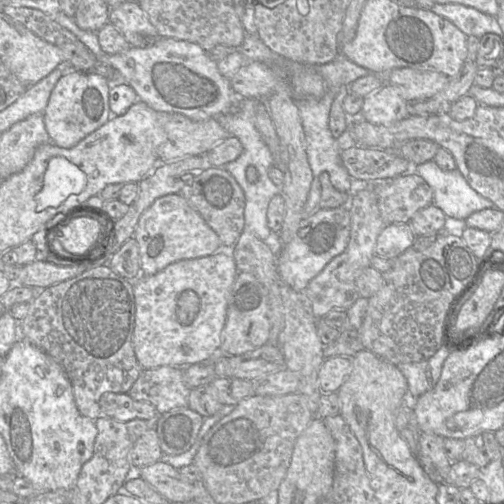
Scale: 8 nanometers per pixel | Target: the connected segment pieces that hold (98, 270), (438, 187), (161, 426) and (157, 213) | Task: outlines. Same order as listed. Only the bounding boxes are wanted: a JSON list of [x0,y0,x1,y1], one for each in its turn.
[[20,265,143,419],[412,160,496,224],[155,407,204,456],[133,194,222,275]]

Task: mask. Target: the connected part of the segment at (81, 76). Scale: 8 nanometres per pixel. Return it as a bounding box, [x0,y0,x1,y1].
[43,71,117,149]

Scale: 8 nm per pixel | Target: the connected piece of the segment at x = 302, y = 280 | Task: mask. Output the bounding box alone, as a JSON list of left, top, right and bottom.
[277,206,351,292]

